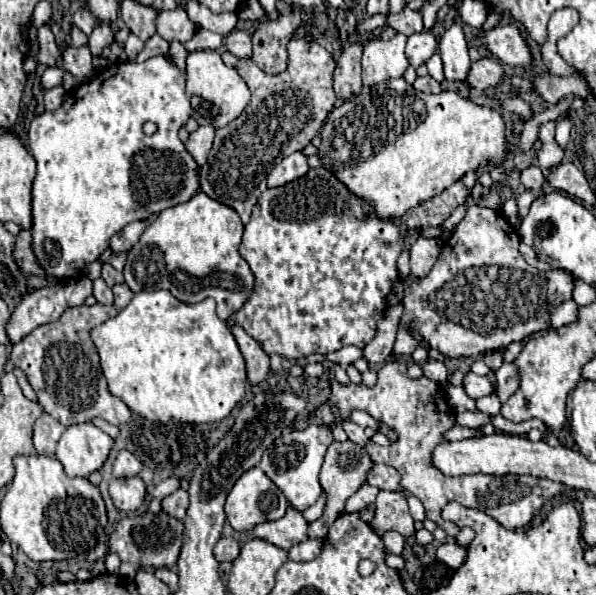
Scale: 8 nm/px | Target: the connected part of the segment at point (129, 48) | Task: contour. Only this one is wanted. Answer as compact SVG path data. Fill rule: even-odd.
M131 33L125 43L124 51L128 58L135 58L143 50L144 45L145 43L138 36Z

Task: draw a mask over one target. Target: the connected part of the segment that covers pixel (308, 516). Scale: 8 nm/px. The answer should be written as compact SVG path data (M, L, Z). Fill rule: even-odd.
M326 498L322 500L318 500L314 506L310 506L306 512L304 512L304 520L310 524L310 522L314 522L314 520L318 520L320 516L322 516L322 510L324 510L324 504L326 504Z

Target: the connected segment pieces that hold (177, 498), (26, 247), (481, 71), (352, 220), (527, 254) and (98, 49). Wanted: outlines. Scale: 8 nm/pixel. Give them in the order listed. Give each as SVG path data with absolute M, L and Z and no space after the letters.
M182 488L162 500L162 510L178 520L182 520L186 516L186 508L188 508L188 492Z
M22 230L22 232L16 236L14 260L16 260L16 264L22 268L22 272L26 272L26 274L36 274L36 276L44 276L44 278L48 278L50 282L56 282L52 276L46 276L46 272L42 272L38 260L34 260L32 234L30 234L30 230Z
M482 58L472 64L472 70L468 74L468 84L476 90L496 88L504 80L502 66L492 58Z
M324 166L312 168L306 176L280 188L268 188L258 198L240 246L242 258L256 276L256 286L250 300L226 324L242 326L268 356L278 354L290 360L316 352L326 356L342 346L364 348L376 336L376 324L388 308L386 298L400 278L396 260L402 250L404 234L400 224L378 218L370 202L358 200Z
M520 244L520 252L522 252L522 256L524 256L524 260L528 262L528 264L532 264L534 268L538 268L538 270L550 270L550 266L546 264L546 262L542 262L542 260L538 260L538 256L536 256L536 252L530 248L530 246L526 246L526 244Z
M102 22L94 28L94 32L88 38L88 48L94 58L102 58L102 50L114 42L114 34L110 30L110 24Z

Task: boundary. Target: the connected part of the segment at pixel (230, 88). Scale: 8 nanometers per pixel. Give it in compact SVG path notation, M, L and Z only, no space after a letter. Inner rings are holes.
M202 50L188 54L186 68L186 94L192 102L192 116L198 124L210 124L222 128L228 122L236 120L250 102L250 90L236 68L230 68L222 62L216 50Z

